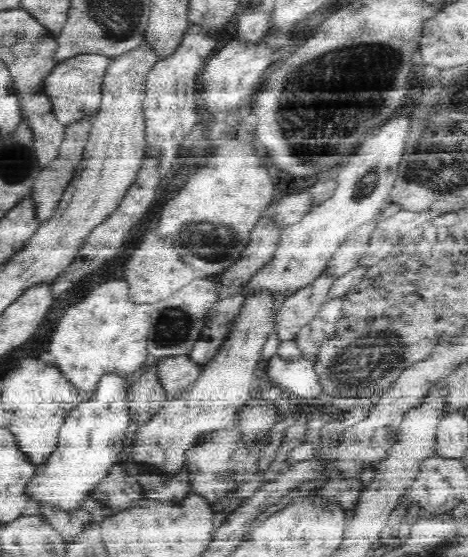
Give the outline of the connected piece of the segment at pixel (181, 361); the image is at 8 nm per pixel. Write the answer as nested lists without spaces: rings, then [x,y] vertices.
[[[189,355],[165,357],[159,360],[159,377],[169,398],[181,396],[204,370],[204,365],[191,360]]]

